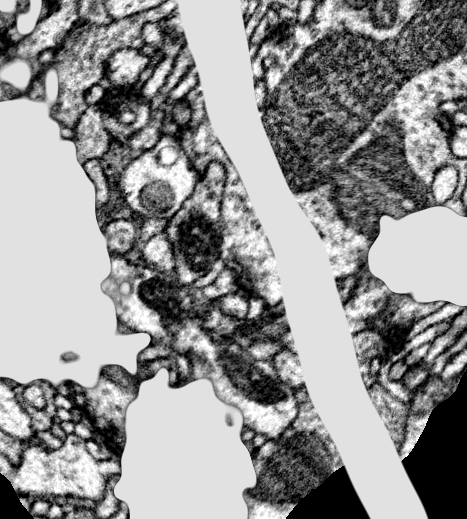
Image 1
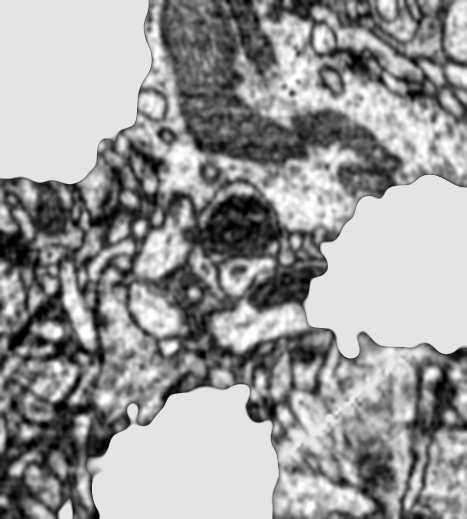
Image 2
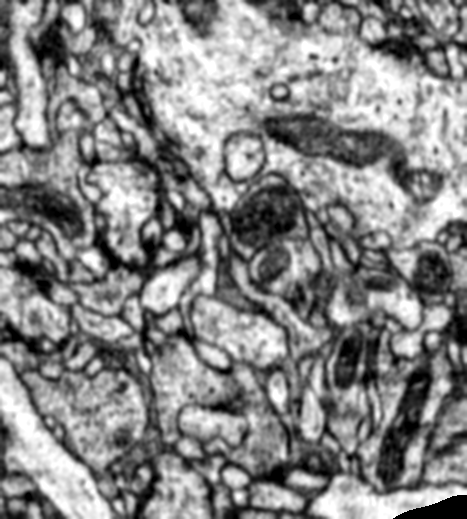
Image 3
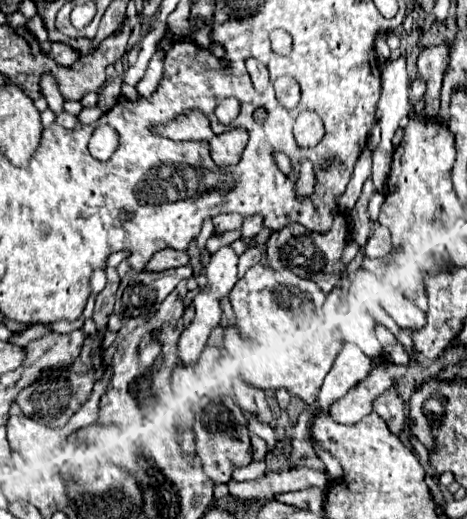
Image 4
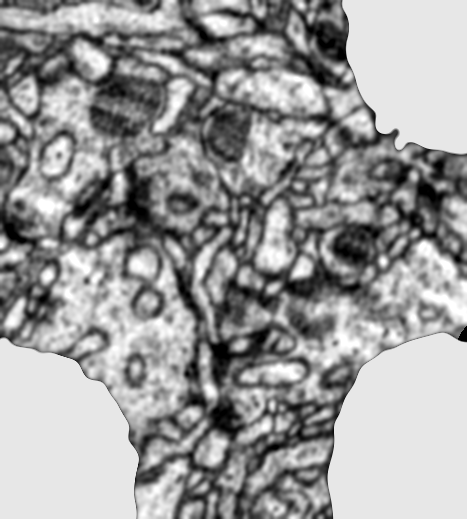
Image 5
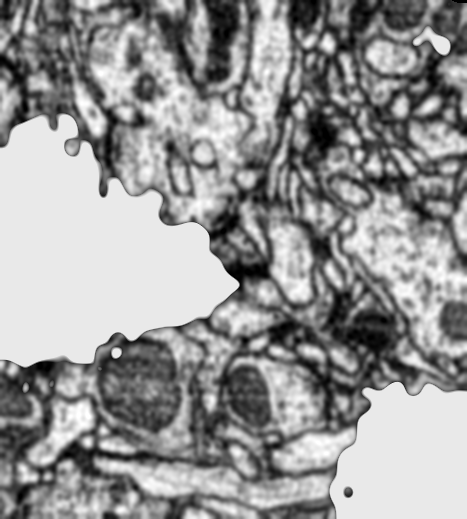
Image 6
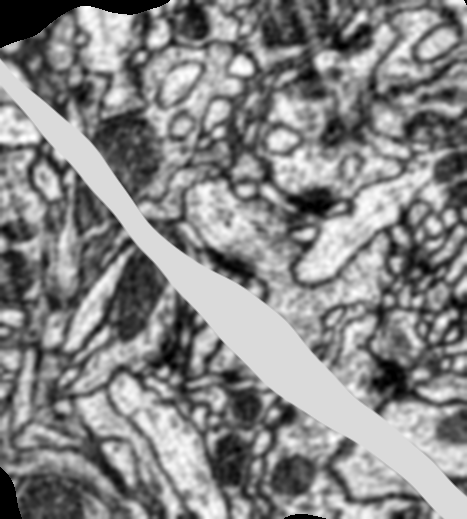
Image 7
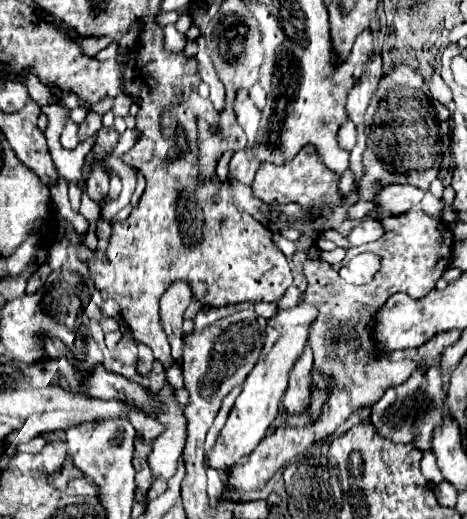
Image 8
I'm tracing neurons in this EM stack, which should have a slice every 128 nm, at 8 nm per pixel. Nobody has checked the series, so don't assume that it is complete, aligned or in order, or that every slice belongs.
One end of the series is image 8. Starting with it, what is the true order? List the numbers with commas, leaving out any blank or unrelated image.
8, 7, 6, 5, 4, 3, 2, 1

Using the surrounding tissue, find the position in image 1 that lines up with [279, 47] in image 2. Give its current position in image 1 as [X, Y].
[414, 126]

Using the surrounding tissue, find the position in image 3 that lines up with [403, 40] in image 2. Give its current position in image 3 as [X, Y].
[452, 24]

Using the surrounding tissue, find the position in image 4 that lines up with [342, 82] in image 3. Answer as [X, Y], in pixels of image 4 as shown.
[197, 116]

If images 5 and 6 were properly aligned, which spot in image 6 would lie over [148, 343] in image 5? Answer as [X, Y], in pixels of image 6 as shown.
[211, 163]

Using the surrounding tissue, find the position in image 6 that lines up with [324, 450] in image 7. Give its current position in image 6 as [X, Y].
[447, 290]

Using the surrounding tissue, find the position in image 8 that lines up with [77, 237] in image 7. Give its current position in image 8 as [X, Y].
[321, 399]

